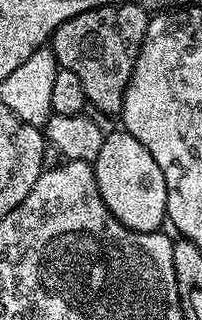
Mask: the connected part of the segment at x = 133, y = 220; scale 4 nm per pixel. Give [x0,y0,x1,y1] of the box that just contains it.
[94,130,167,232]

